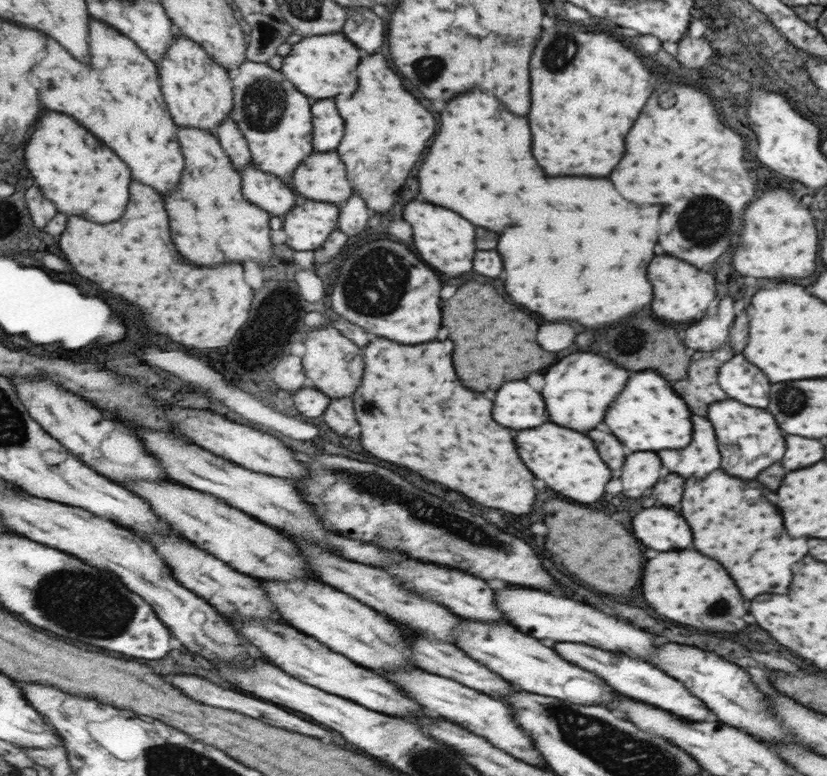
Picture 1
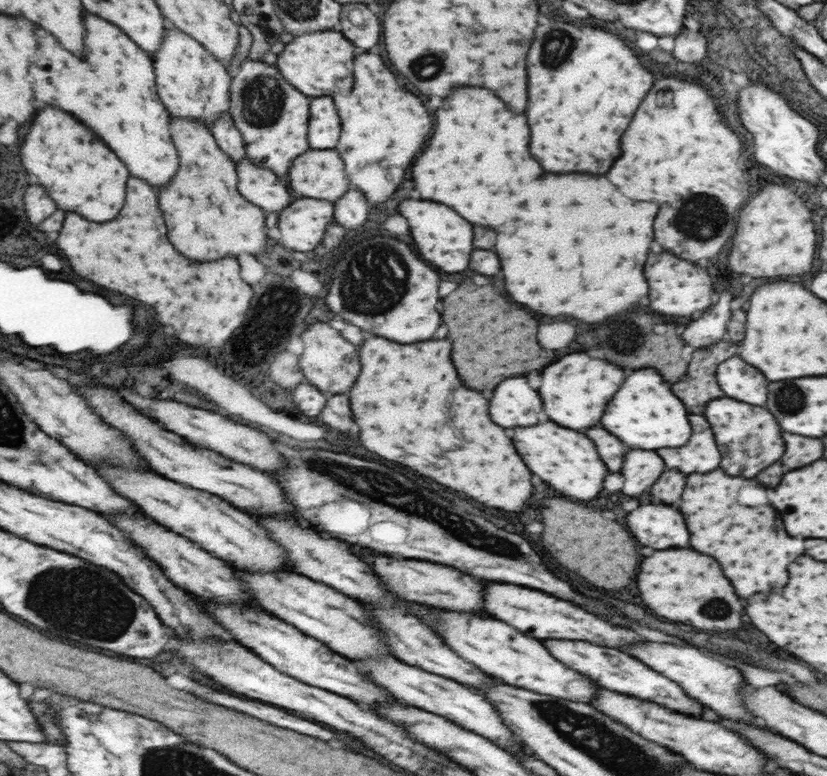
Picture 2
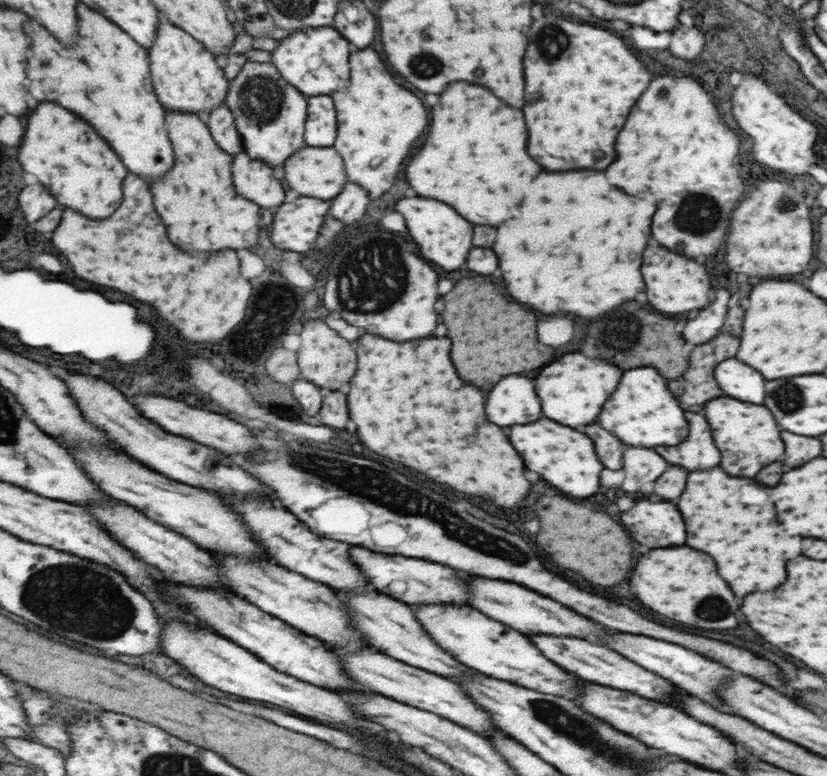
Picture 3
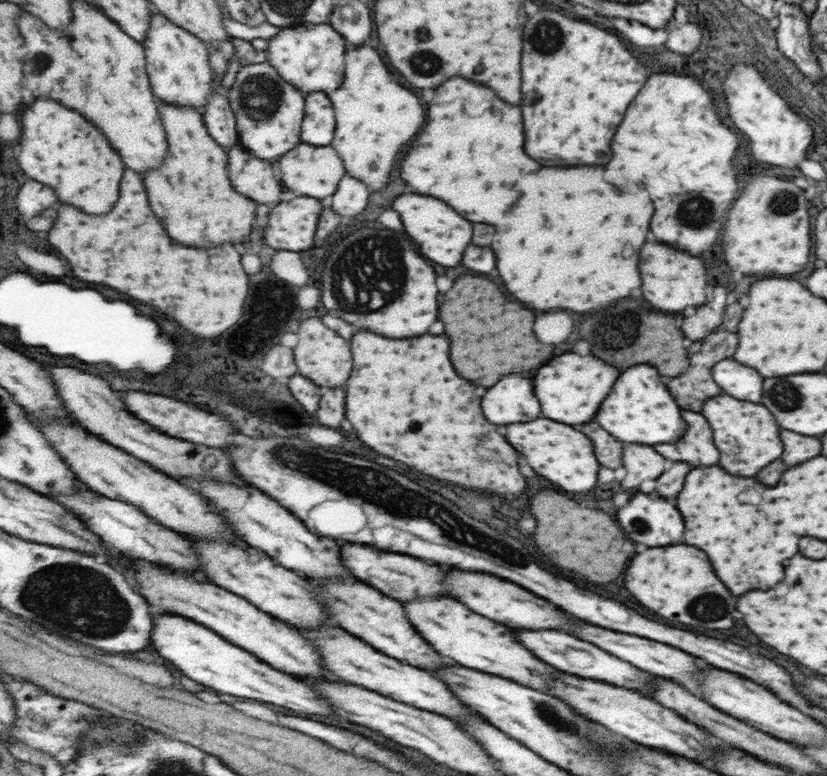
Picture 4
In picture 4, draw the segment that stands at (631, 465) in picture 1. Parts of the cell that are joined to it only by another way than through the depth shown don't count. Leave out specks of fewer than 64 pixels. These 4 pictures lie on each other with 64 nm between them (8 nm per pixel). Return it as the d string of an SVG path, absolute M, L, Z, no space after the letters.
M645 444L625 446L621 462L627 472L621 480L623 488L635 488L643 480L653 480L665 470L665 458Z

